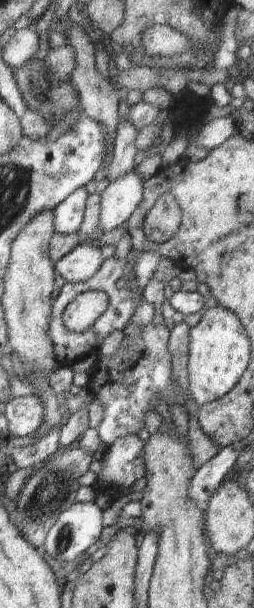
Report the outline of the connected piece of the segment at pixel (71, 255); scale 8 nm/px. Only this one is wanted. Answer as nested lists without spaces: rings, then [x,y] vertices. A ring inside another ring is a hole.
[[[80,244],[54,264],[54,271],[67,283],[87,283],[101,269],[103,262],[101,248]]]

